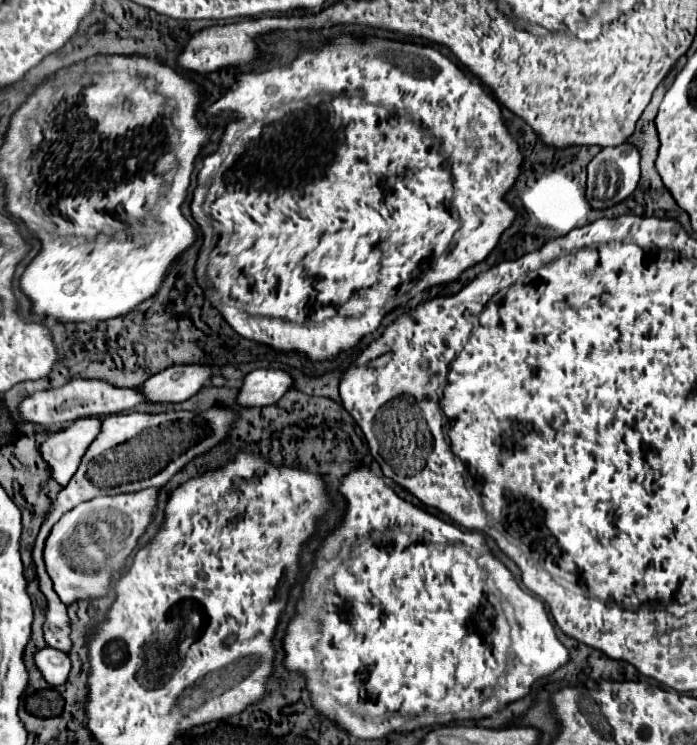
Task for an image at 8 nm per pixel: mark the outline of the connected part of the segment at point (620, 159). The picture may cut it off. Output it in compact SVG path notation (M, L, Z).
M623 142L621 146L603 148L587 166L587 200L593 208L609 208L621 200L625 200L639 182L639 150L631 142Z

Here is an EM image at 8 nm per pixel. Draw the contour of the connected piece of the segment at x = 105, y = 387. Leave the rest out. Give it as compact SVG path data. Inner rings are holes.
M77 378L73 382L67 382L65 386L35 392L33 396L27 396L19 406L19 412L21 412L21 418L27 422L53 426L57 422L71 422L71 420L85 418L85 416L105 416L105 414L115 414L115 412L127 412L127 410L133 410L141 402L145 402L145 392L141 388L117 388L109 382Z

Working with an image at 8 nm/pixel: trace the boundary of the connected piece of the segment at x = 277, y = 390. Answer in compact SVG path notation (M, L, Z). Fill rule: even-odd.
M279 368L253 370L245 376L237 402L241 406L269 406L275 404L289 388L295 386L295 380L289 372Z

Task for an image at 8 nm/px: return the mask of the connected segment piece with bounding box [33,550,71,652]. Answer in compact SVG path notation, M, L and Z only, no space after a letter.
M41 550L35 552L33 556L35 566L37 566L37 576L41 582L41 592L47 598L47 620L43 624L43 632L45 632L45 642L51 648L69 652L71 650L71 640L69 640L69 616L67 616L67 606L61 602L61 598L57 598L57 592L53 590L53 580L49 578L47 570L45 570L45 562L43 562L43 554Z

